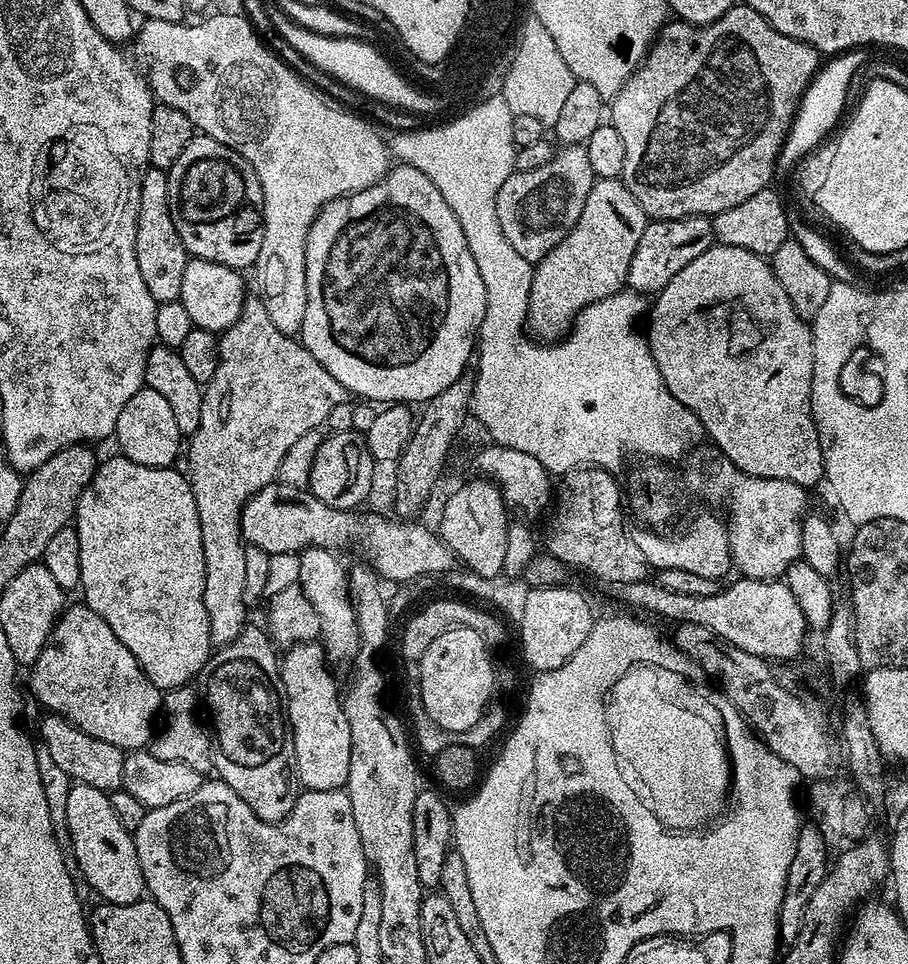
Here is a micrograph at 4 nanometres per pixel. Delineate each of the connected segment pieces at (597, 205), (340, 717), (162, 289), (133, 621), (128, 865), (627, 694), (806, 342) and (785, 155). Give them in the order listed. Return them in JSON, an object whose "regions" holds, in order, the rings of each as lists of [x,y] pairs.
{"regions":[[[[623,179],[596,180],[586,198],[586,206],[582,206],[582,214],[578,214],[578,222],[574,222],[574,230],[570,230],[570,234],[566,234],[546,258],[535,261],[528,295],[527,331],[537,341],[559,342],[572,331],[576,315],[585,306],[621,291],[628,283],[630,258],[634,258],[634,250],[638,250],[638,238],[642,238],[642,230],[646,230],[649,222]]],[[[319,642],[294,644],[280,660],[286,711],[292,726],[294,776],[298,784],[300,779],[299,787],[309,792],[343,789],[350,774],[350,722],[344,713],[341,689],[336,689],[328,667],[330,661]]],[[[149,167],[142,178],[136,253],[138,254],[138,274],[142,274],[142,282],[146,282],[146,290],[150,290],[157,304],[179,300],[182,274],[186,271],[186,262],[190,257],[188,251],[182,246],[182,238],[178,238],[178,230],[174,230],[174,218],[170,218],[168,174],[162,169]]],[[[115,454],[108,461],[101,463],[93,475],[93,480],[89,482],[77,502],[74,517],[74,527],[78,534],[78,546],[80,547],[80,557],[82,558],[82,578],[80,579],[79,591],[84,592],[83,603],[87,604],[114,634],[118,634],[118,642],[134,654],[138,666],[161,690],[170,688],[182,688],[193,683],[192,679],[205,671],[204,663],[208,660],[208,655],[214,652],[214,645],[210,638],[210,618],[206,614],[206,602],[204,601],[204,591],[206,590],[206,558],[202,554],[202,526],[198,522],[198,506],[194,502],[192,485],[188,482],[188,477],[183,471],[176,472],[175,467],[155,468],[154,466],[138,466],[130,458],[123,454]]],[[[73,783],[72,789],[64,796],[64,824],[68,827],[70,850],[81,866],[86,882],[93,893],[106,904],[132,904],[145,895],[144,875],[138,862],[138,850],[133,833],[126,831],[122,822],[118,822],[118,814],[114,814],[111,795],[94,786]]],[[[639,664],[614,682],[606,701],[608,733],[618,770],[626,778],[626,786],[669,830],[696,830],[707,825],[721,815],[730,791],[724,723],[711,699],[696,688],[679,672]]],[[[713,243],[694,262],[682,266],[670,282],[661,292],[655,293],[656,305],[651,305],[650,315],[646,320],[646,335],[650,354],[658,366],[658,374],[662,374],[662,382],[666,382],[666,390],[674,394],[686,410],[690,410],[700,419],[700,425],[704,427],[707,439],[716,443],[716,448],[723,459],[728,460],[738,470],[742,470],[751,476],[758,478],[778,478],[786,482],[794,482],[798,486],[809,490],[815,489],[816,483],[825,479],[822,446],[819,445],[818,430],[815,428],[811,408],[811,379],[814,378],[814,342],[812,341],[812,329],[809,321],[800,317],[794,310],[786,290],[782,290],[782,282],[772,273],[771,263],[765,257],[754,254],[745,248],[738,246],[726,246]]],[[[853,50],[833,55],[829,59],[832,61],[829,64],[827,61],[816,73],[814,79],[808,83],[808,88],[800,100],[796,116],[792,119],[792,128],[788,131],[788,139],[784,141],[782,150],[776,159],[777,169],[784,170],[784,168],[792,167],[795,169],[805,156],[815,152],[821,144],[829,139],[830,133],[828,131],[832,127],[835,129],[841,123],[840,115],[844,112],[844,103],[848,100],[852,79],[858,74],[860,76],[865,67],[866,56],[863,56],[864,54],[863,51]]]]}

